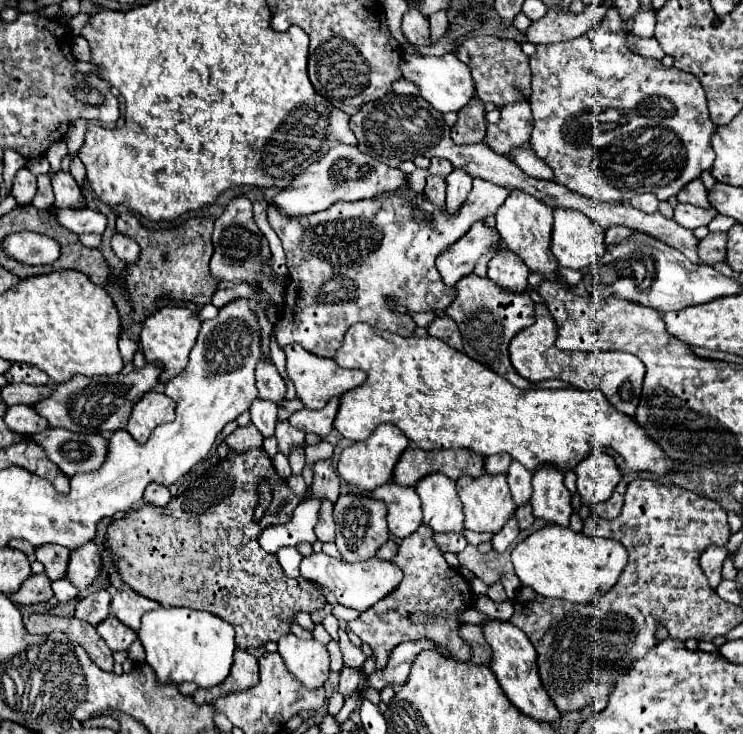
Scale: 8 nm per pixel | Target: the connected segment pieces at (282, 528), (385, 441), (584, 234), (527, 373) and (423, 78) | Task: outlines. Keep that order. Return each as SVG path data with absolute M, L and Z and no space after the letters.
M307 496L294 509L294 515L290 523L286 525L274 525L262 531L260 535L260 547L268 553L276 553L282 547L296 547L300 543L314 543L314 527L318 523L321 501Z
M384 423L384 425L378 425L376 431L372 433L372 437L368 437L366 441L362 443L354 443L350 447L346 447L340 455L340 461L338 461L338 475L346 481L346 483L352 483L352 485L358 485L360 489L366 489L366 491L374 491L376 487L380 485L386 485L392 481L392 471L394 471L394 465L398 463L400 455L408 449L410 441L404 437L404 433L400 433L400 429L396 429L392 423Z
M554 209L552 253L560 267L584 269L595 265L606 251L604 231L596 227L584 213L572 209Z
M538 303L536 305L536 321L534 325L518 331L512 341L510 341L510 361L516 369L518 375L522 375L524 379L528 381L542 381L542 379L562 379L566 383L572 383L574 387L578 389L598 389L604 393L604 397L614 405L618 407L620 411L624 411L626 415L634 415L636 407L638 407L638 401L640 401L640 393L642 393L642 379L644 379L644 363L630 355L630 353L624 353L624 351L606 351L606 353L574 353L574 351L560 351L554 341L556 341L556 333L558 333L558 327L556 327L556 321L554 317L550 315L548 307L544 303Z
M404 53L402 63L400 63L402 75L404 79L412 81L418 85L420 95L440 113L448 113L448 111L458 111L460 107L464 107L476 93L474 89L474 79L470 75L470 69L460 63L460 59L454 57L454 53L442 55L442 57L422 57L422 55L408 55Z

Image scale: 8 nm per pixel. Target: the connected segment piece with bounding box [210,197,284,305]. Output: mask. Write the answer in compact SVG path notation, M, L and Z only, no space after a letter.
M234 197L224 213L216 219L214 225L214 255L210 261L210 271L218 281L230 281L230 283L248 283L258 281L264 289L268 289L268 295L276 305L284 303L284 287L276 285L272 279L264 277L260 273L260 261L270 257L270 247L262 231L252 219L252 201L246 197Z

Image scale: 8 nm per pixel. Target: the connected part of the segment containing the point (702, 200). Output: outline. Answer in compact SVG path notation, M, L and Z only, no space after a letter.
M700 179L690 181L684 189L680 189L680 193L676 193L676 199L678 199L678 203L690 203L690 205L704 207L704 209L710 207L708 199L706 199L706 187L702 185Z

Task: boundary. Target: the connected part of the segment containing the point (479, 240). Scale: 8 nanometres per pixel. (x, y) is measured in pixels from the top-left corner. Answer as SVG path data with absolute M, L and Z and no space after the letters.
M482 221L474 223L470 231L456 241L456 245L450 245L436 257L436 269L444 281L444 285L454 285L458 279L462 279L466 273L470 273L492 243L500 241L500 235L496 229L488 229Z

